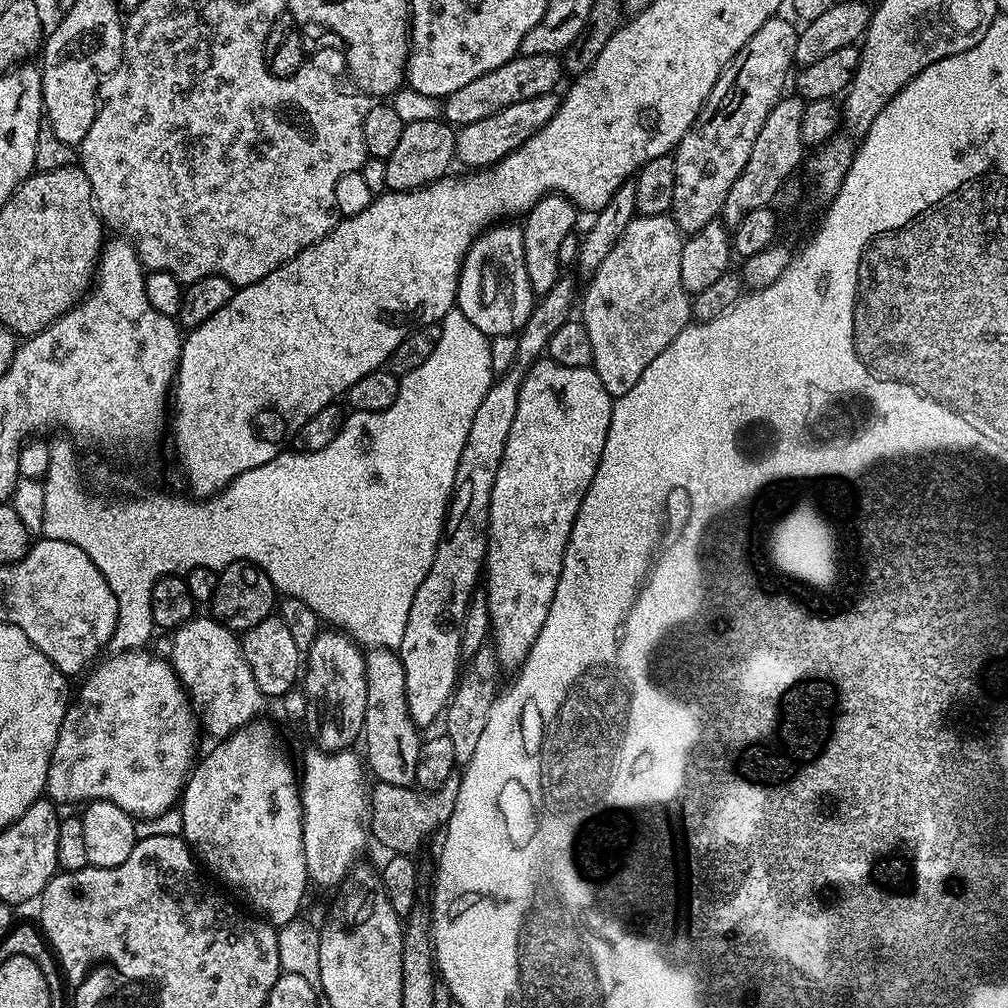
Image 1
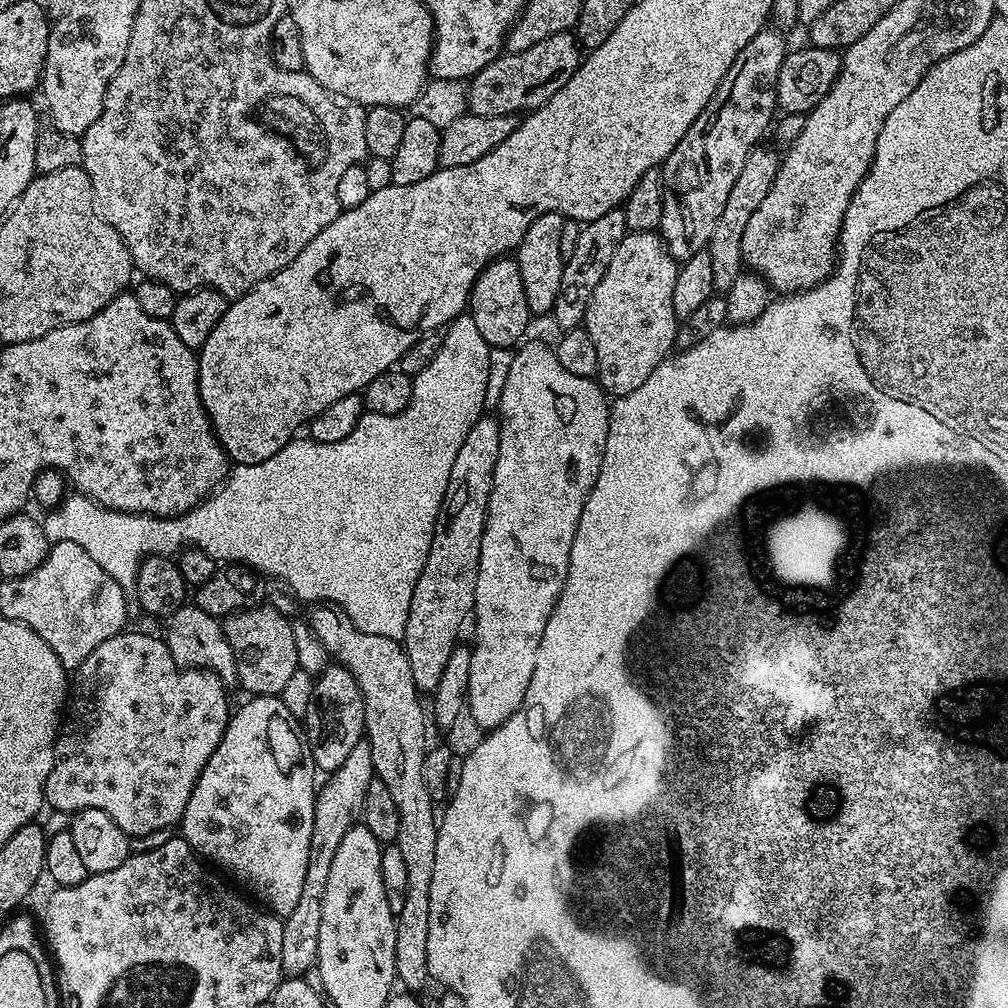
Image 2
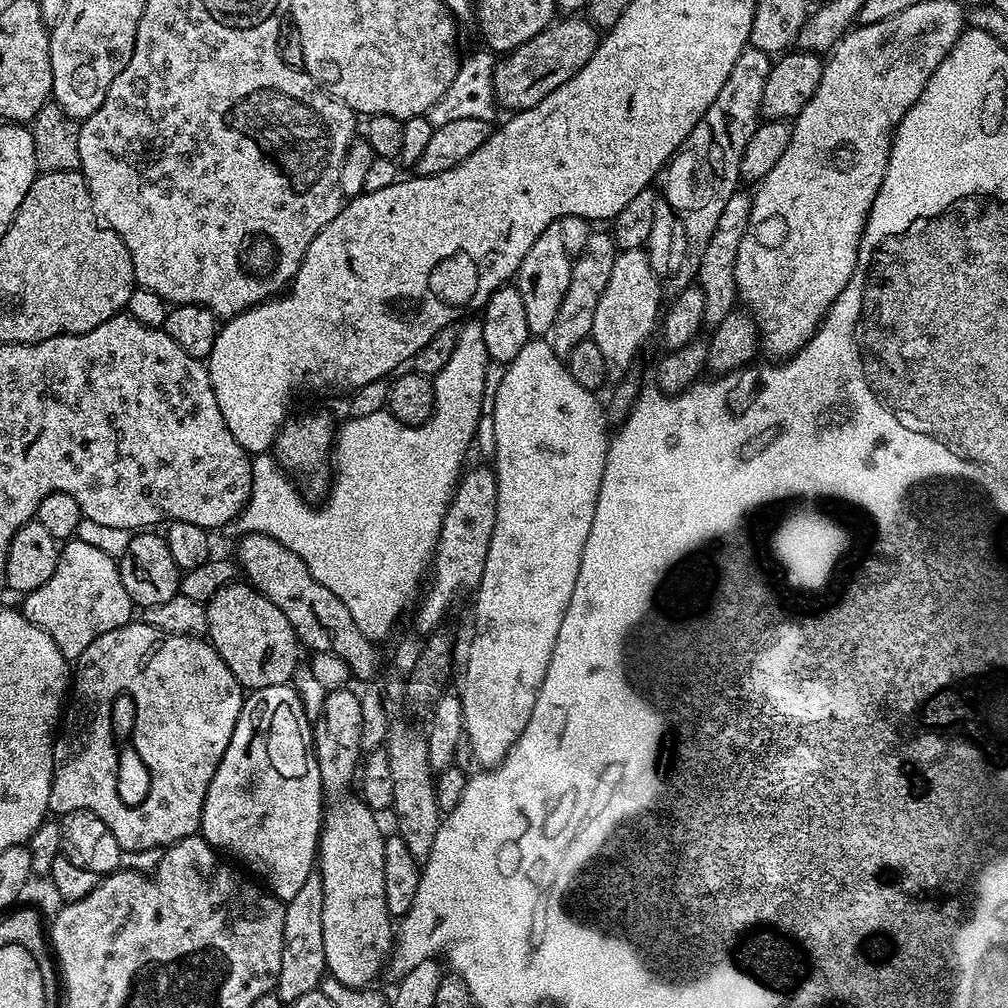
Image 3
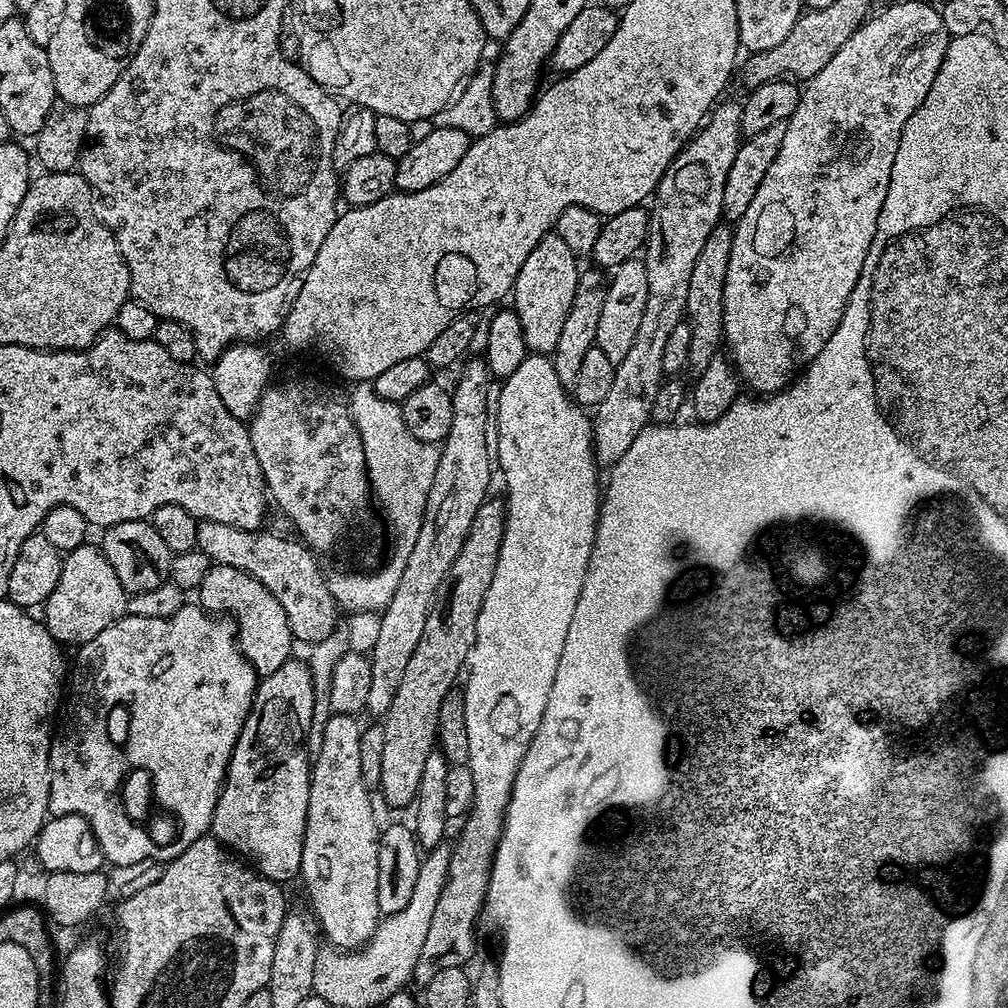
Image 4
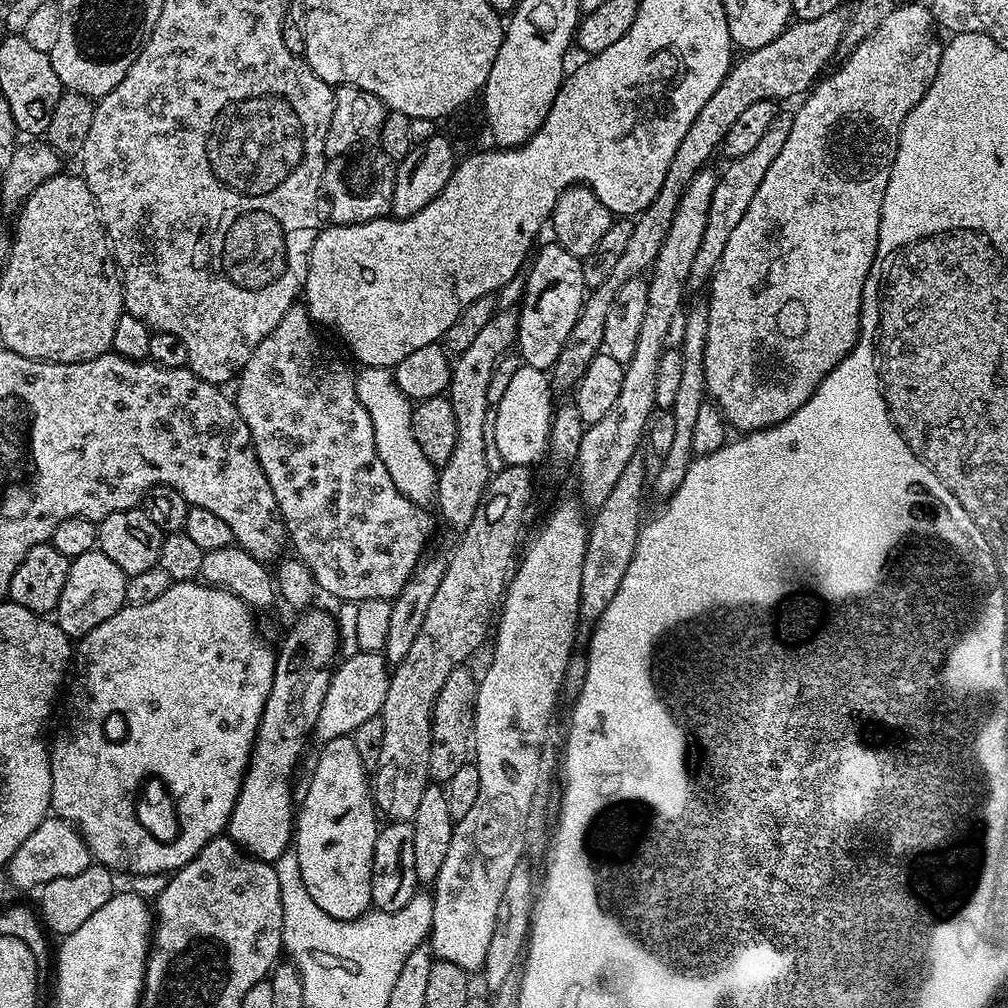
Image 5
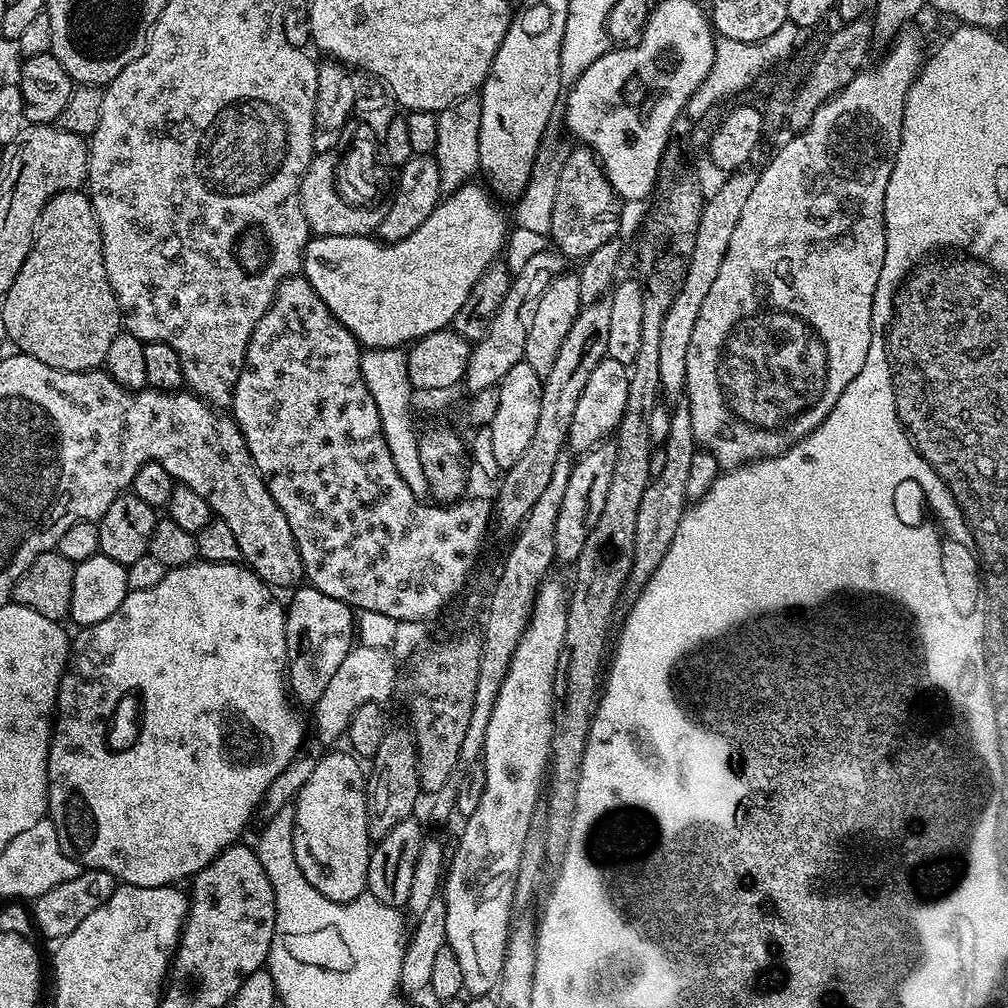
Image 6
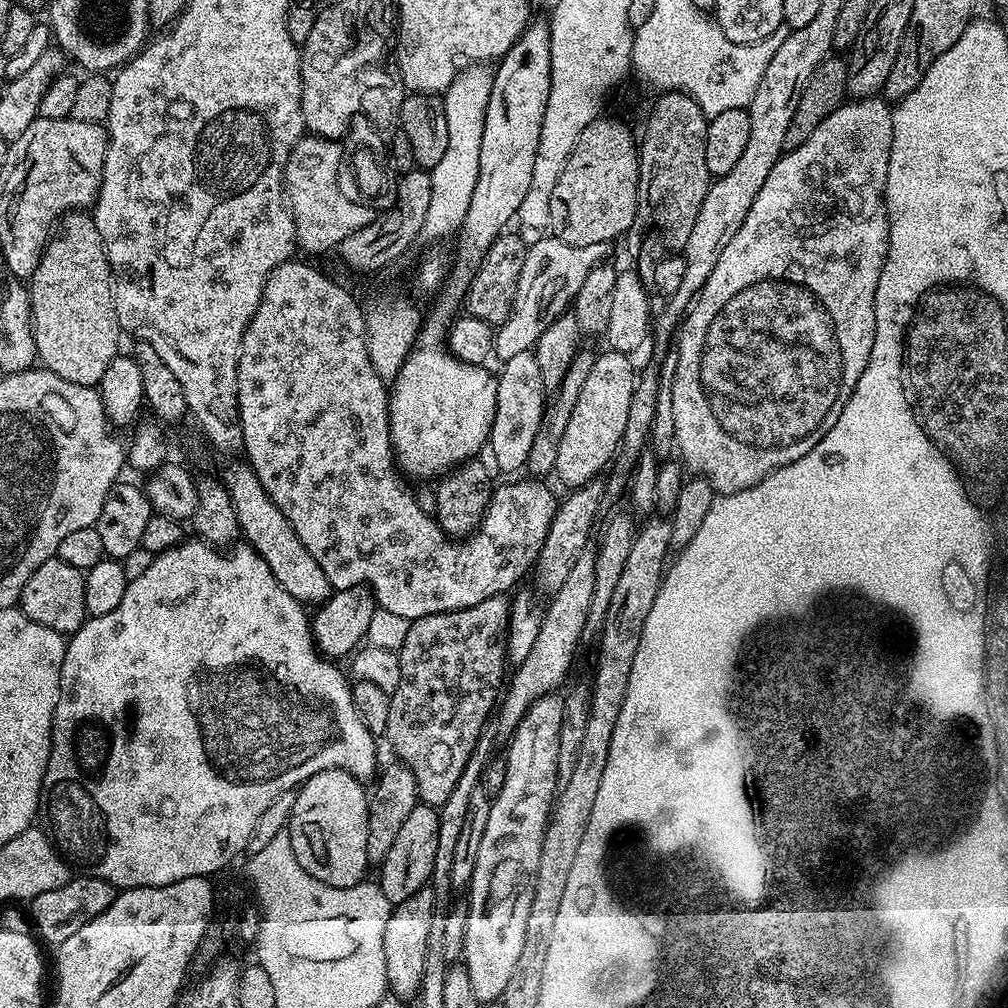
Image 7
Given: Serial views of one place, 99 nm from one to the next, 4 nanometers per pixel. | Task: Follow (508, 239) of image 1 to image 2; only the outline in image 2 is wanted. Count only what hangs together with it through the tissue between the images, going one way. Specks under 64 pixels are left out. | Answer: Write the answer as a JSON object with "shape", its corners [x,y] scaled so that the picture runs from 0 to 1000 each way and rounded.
{"shape":[[[511,257],[489,258],[476,269],[476,274],[468,285],[466,312],[470,315],[470,323],[474,323],[478,330],[478,335],[482,335],[482,339],[489,345],[511,346],[521,336],[520,328],[524,325],[526,311],[522,288],[518,288],[518,272]]]}

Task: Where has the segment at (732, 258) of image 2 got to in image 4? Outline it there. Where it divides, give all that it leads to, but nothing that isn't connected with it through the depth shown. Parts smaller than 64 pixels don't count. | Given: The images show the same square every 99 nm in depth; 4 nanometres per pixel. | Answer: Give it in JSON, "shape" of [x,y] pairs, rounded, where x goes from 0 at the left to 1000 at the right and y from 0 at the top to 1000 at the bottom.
{"shape":[[[721,221],[711,222],[709,228],[700,236],[696,249],[688,259],[688,269],[685,272],[685,289],[681,291],[681,320],[685,325],[685,347],[682,364],[687,367],[688,374],[694,373],[700,363],[704,363],[704,355],[715,348],[718,341],[718,285],[720,284],[720,268],[724,264],[724,244],[727,227]]]}

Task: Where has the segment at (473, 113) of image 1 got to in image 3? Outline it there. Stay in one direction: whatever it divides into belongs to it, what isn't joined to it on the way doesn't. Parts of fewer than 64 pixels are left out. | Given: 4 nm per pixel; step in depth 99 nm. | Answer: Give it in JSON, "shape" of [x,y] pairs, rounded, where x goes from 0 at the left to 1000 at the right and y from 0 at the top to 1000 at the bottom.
{"shape":[[[556,18],[546,25],[538,34],[530,34],[526,42],[514,46],[503,53],[493,63],[489,71],[489,89],[493,104],[497,108],[515,109],[534,105],[542,93],[550,93],[558,81],[565,81],[581,62],[585,54],[595,45],[596,29],[582,18]]]}

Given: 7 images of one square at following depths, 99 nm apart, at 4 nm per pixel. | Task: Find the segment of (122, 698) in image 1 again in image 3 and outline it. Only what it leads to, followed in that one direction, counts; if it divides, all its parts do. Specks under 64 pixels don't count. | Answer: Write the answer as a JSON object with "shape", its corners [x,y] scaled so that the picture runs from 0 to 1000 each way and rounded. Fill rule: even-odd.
{"shape":[[[132,617],[121,621],[117,625],[109,625],[109,629],[101,629],[101,633],[93,633],[93,637],[89,637],[89,641],[85,641],[85,645],[81,645],[81,649],[74,655],[73,666],[69,671],[69,693],[66,695],[65,705],[62,710],[62,721],[59,723],[52,740],[52,779],[50,780],[50,796],[48,797],[49,807],[63,808],[64,806],[72,806],[73,804],[83,804],[83,798],[91,798],[91,796],[85,796],[85,792],[87,794],[93,792],[91,790],[91,772],[93,772],[93,768],[97,764],[97,748],[99,748],[99,754],[101,754],[101,740],[97,744],[97,738],[117,738],[116,731],[111,727],[111,701],[114,700],[115,693],[122,687],[131,693],[131,702],[135,705],[135,711],[131,714],[131,724],[129,724],[129,734],[137,734],[137,740],[133,743],[134,749],[138,751],[140,748],[151,748],[151,754],[147,750],[146,755],[151,756],[151,762],[145,767],[145,785],[138,796],[131,798],[131,803],[133,803],[135,810],[137,810],[137,819],[135,819],[137,821],[137,829],[145,827],[145,829],[155,829],[155,833],[164,833],[164,835],[161,835],[162,843],[168,837],[177,836],[181,831],[195,828],[198,820],[198,805],[202,799],[204,784],[212,772],[212,764],[216,764],[216,756],[220,756],[220,752],[224,748],[224,740],[228,740],[228,728],[232,728],[232,720],[234,719],[236,708],[242,699],[244,687],[243,684],[238,682],[236,673],[232,673],[228,661],[224,661],[224,657],[220,657],[220,653],[216,650],[214,644],[210,642],[209,638],[198,631],[178,631],[177,629],[162,627],[142,617]],[[153,780],[163,782],[163,786],[161,786],[163,792],[167,792],[167,794],[173,792],[173,796],[175,796],[173,798],[175,800],[173,802],[175,804],[173,810],[165,810],[165,808],[171,808],[171,806],[155,806],[157,802],[151,802],[149,796],[159,796],[157,794],[159,790],[155,790],[155,788],[159,788],[159,784],[155,784]],[[151,808],[163,808],[163,812],[167,812],[167,813],[163,813],[163,821],[153,821],[155,825],[151,825],[151,819],[147,817],[149,815],[147,812],[155,812]]]}

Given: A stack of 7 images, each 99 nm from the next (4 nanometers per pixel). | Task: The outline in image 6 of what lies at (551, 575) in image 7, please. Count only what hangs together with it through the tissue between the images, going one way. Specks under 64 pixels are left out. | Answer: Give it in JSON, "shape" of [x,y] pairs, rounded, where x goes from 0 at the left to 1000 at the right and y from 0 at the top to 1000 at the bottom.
{"shape":[[[600,438],[591,441],[578,449],[568,459],[565,478],[563,479],[562,490],[559,491],[558,504],[550,525],[551,555],[557,560],[566,561],[577,550],[577,542],[581,542],[581,534],[585,526],[589,526],[589,518],[597,511],[597,502],[601,498],[601,486],[605,486],[605,473],[609,471],[610,439]]]}

